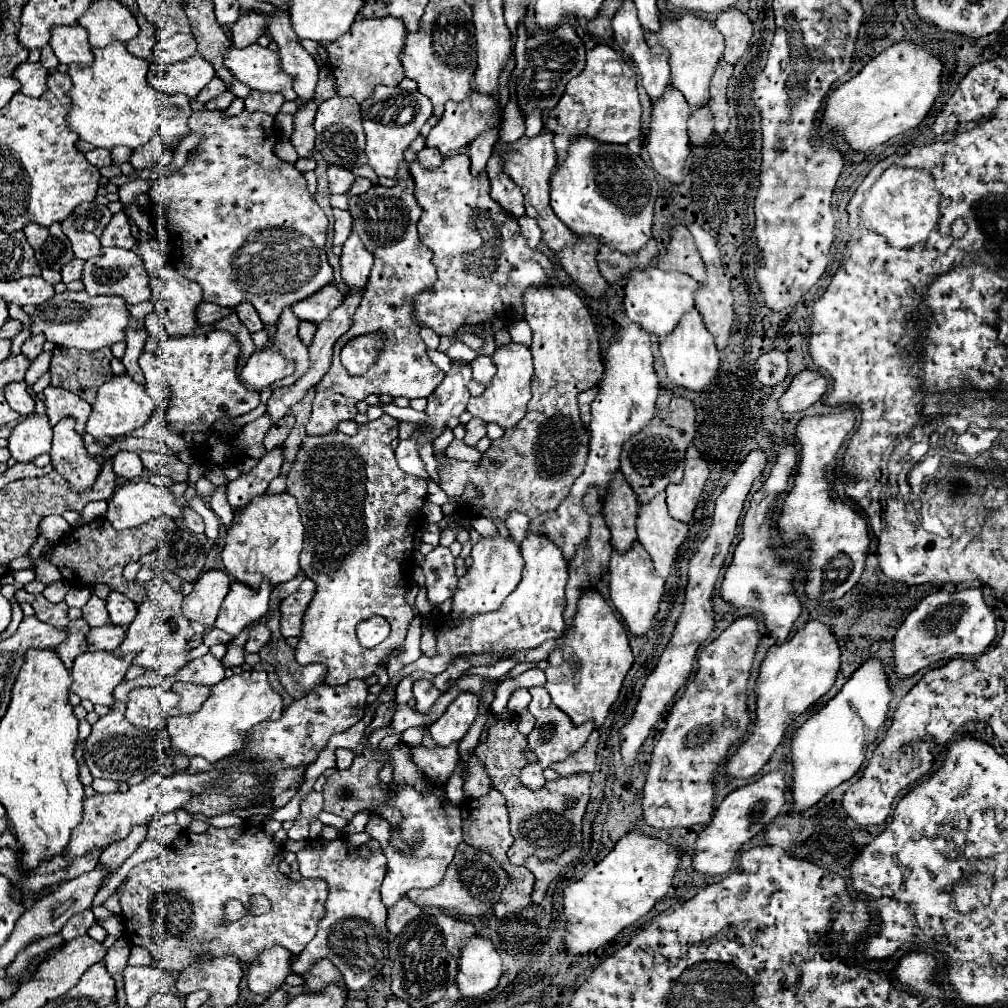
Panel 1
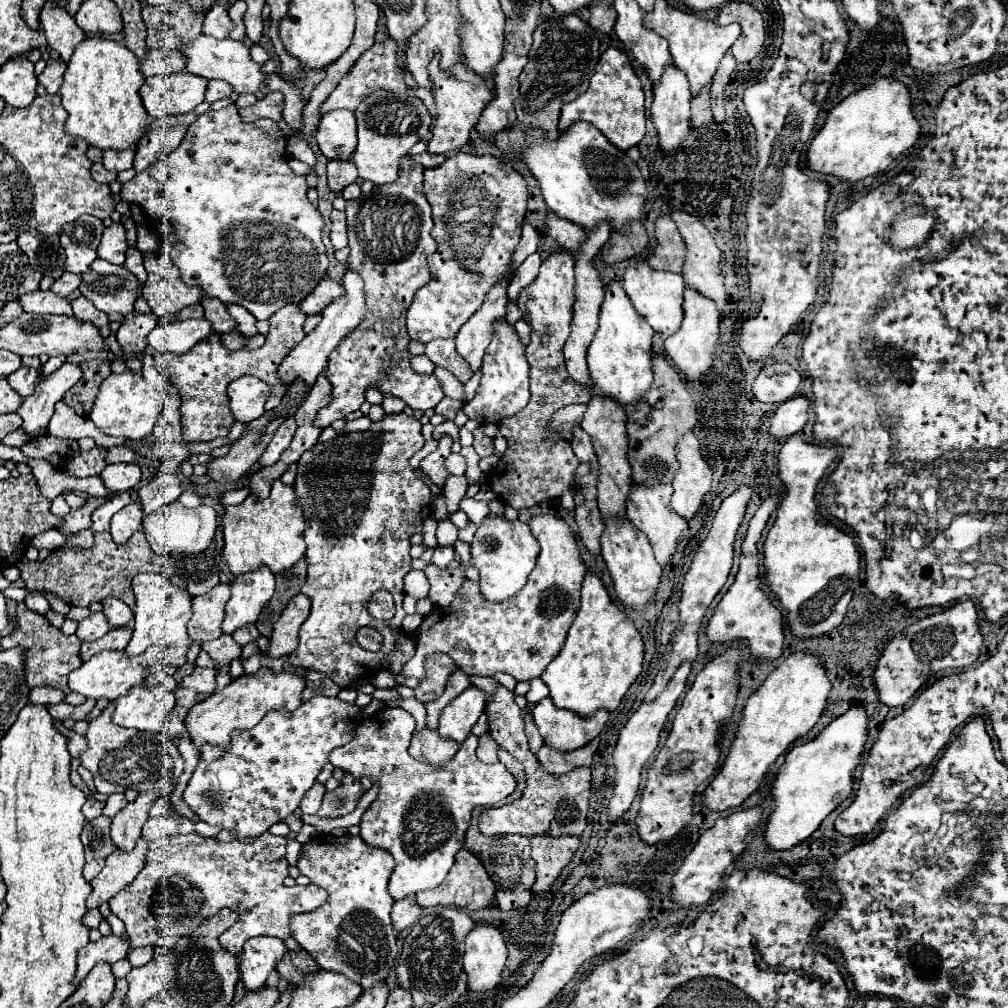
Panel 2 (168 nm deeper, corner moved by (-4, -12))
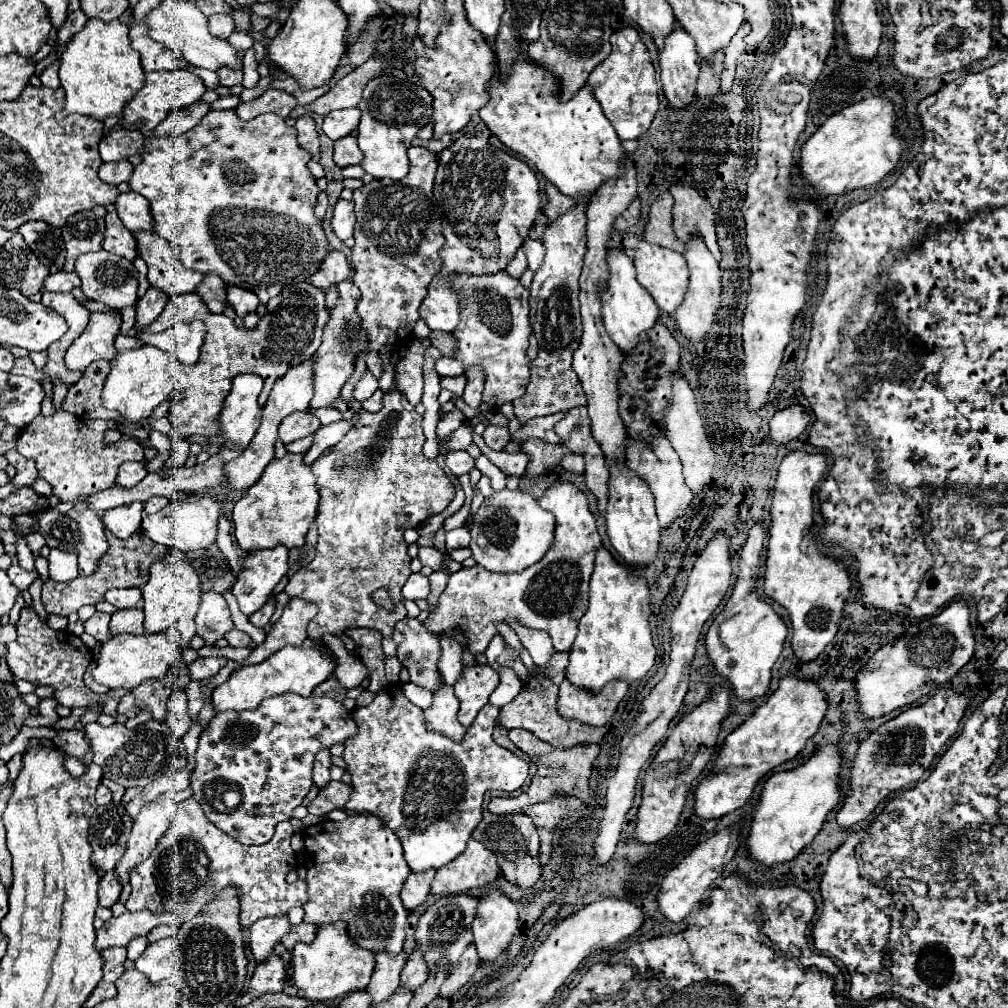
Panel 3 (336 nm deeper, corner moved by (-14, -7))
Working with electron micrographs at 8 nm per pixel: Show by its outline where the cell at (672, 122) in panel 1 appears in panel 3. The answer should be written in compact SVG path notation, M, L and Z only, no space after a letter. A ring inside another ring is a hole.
M675 25L675 31L667 37L667 43L663 45L659 53L659 67L661 67L663 93L669 105L675 111L689 107L695 99L695 83L699 75L699 55L695 55L695 41L689 35L683 35L683 31L679 31L679 25Z

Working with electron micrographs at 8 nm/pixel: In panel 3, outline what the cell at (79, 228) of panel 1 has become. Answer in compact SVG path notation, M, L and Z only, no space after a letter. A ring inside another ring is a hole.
M81 211L73 215L63 227L63 239L67 247L65 271L75 271L75 259L81 253L99 251L103 233L105 233L105 219L97 217L93 211Z

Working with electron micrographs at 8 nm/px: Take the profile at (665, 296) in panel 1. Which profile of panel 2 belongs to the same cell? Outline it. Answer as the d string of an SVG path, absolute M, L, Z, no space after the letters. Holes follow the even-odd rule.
M635 260L625 270L623 288L625 288L627 296L633 300L637 312L651 324L651 328L655 332L669 336L679 330L681 320L683 320L681 304L683 304L683 288L685 288L681 274L653 270L649 264L645 264L645 260Z

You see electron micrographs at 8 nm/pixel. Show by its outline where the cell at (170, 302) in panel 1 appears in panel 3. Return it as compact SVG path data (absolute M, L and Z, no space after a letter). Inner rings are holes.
M137 233L135 239L139 255L149 267L147 279L151 287L165 291L167 297L195 291L195 287L203 281L203 275L187 271L187 267L179 263L179 253L163 237L155 233Z

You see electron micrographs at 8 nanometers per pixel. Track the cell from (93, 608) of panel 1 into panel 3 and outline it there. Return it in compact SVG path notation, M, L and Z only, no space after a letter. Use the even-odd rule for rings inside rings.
M95 613L83 625L85 625L85 631L89 635L93 635L97 641L107 641L109 639L109 621L111 621L109 613Z

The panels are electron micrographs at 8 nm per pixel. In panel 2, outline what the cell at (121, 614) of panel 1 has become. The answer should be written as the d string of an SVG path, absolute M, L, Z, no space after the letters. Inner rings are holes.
M105 598L101 604L103 604L103 614L107 616L111 626L115 626L115 628L117 626L127 626L133 620L133 612L123 600L119 600L119 598Z

